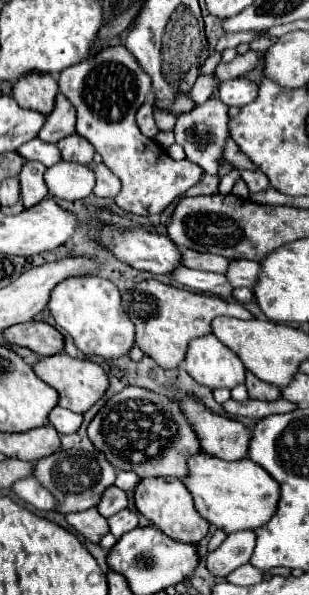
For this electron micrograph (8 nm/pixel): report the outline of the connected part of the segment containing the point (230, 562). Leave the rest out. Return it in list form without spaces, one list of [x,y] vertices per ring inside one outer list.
[[[246,529],[246,531],[234,531],[230,533],[224,543],[208,553],[206,567],[210,573],[216,577],[226,577],[240,565],[246,565],[252,557],[256,545],[256,535]]]

